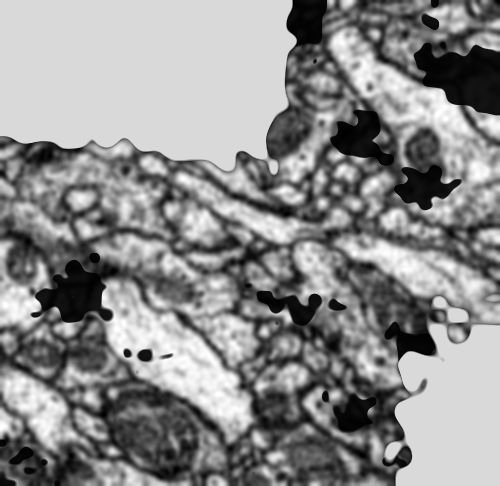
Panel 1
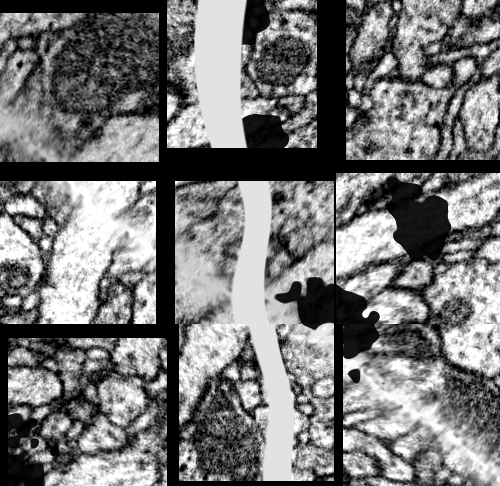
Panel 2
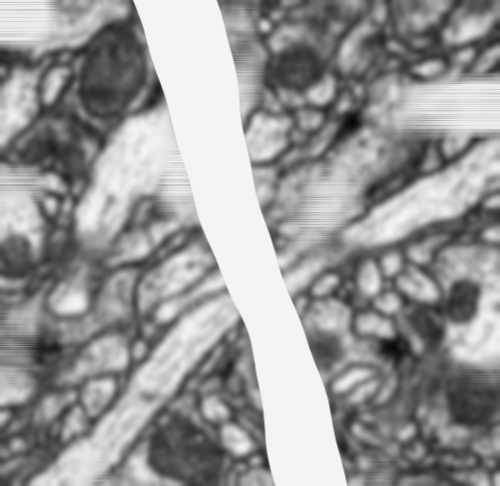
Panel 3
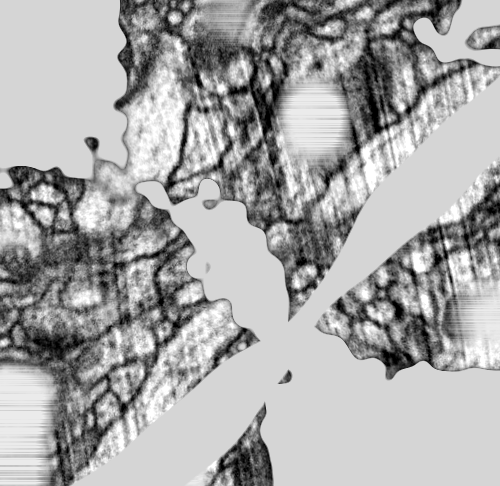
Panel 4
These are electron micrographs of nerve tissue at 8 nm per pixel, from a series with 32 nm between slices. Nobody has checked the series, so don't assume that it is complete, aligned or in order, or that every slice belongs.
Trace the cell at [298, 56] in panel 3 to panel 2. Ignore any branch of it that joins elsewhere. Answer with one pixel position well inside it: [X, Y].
[286, 51]

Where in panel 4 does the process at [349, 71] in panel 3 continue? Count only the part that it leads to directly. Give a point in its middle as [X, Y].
[267, 17]

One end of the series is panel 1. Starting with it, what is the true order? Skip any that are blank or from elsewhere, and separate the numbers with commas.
1, 4, 3, 2

